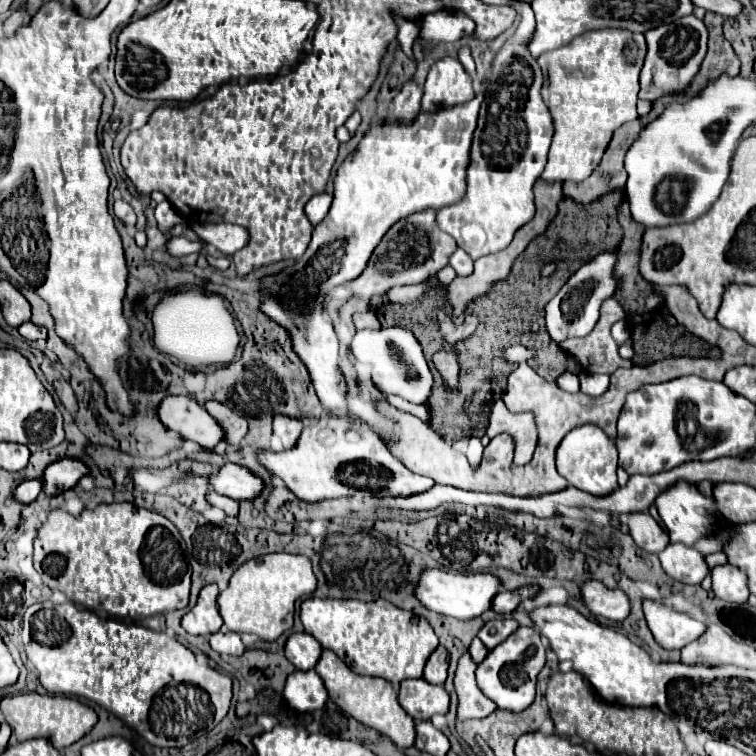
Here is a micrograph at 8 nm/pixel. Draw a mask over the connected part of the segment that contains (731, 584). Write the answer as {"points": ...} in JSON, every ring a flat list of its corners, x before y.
{"points":[[730,563,712,569,712,591,730,603,746,603,750,597,746,575,742,575,740,569]]}

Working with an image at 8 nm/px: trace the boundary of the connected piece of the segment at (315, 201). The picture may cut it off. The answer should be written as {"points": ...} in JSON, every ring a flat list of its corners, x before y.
{"points":[[320,193,320,195,314,195,308,203,306,203,306,217,312,225,318,225,324,215,328,213,330,209,330,203,332,203,332,195,326,195,326,193]]}

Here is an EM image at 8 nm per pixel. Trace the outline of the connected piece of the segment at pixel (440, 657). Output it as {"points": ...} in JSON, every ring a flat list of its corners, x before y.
{"points":[[440,645,440,647,430,655,430,659,428,659,426,667,424,667,424,679,426,679,428,683,432,683,432,685,444,685,444,681,446,681,446,671,448,671,448,663,450,663,450,653,448,653,446,647]]}

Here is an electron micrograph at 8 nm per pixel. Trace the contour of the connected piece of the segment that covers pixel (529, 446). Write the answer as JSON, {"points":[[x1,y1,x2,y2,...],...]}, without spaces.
{"points":[[498,399,492,405,490,417,488,417,488,429,486,435,492,439,498,433,508,433,514,439,514,463,526,465,532,459,534,447,536,447,536,425,532,419,532,413,510,413,502,399]]}

